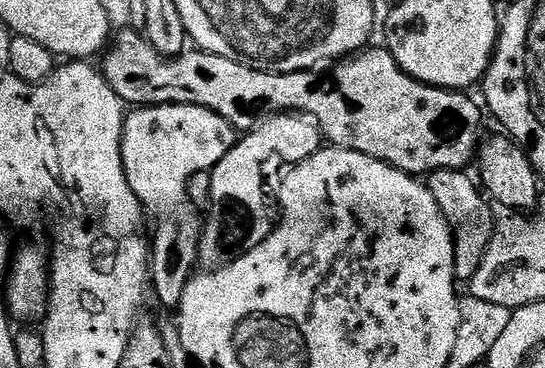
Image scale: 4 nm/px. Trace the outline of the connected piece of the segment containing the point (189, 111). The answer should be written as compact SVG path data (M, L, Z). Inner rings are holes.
M145 106L136 108L125 117L122 133L119 135L120 158L124 161L126 184L142 208L146 222L149 243L149 285L159 302L169 310L180 305L182 292L193 273L199 255L199 225L192 218L184 200L184 188L188 178L192 178L204 165L219 160L233 145L233 127L217 114L201 106Z

